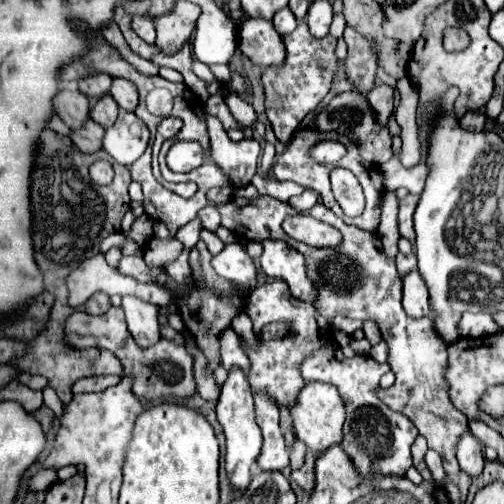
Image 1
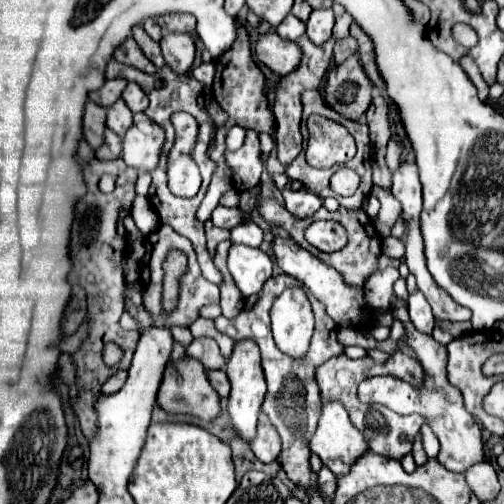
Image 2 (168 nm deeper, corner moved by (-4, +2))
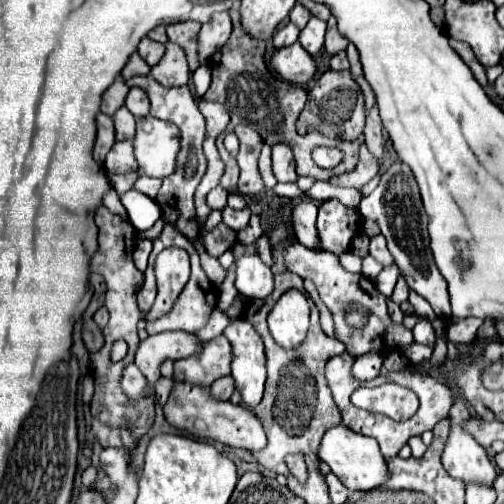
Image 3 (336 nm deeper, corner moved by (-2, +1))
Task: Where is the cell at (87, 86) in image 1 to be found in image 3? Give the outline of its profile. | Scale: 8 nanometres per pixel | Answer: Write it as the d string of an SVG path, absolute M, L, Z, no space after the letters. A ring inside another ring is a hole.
M116 78L114 84L102 94L102 104L100 104L100 110L108 116L112 116L122 104L124 104L124 98L128 94L128 84L124 82L124 78Z

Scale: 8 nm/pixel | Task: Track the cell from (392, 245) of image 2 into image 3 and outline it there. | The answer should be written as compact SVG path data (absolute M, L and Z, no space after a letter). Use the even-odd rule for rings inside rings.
M395 263L391 266L385 267L374 280L377 290L386 297L390 297L393 293L399 275L399 268Z

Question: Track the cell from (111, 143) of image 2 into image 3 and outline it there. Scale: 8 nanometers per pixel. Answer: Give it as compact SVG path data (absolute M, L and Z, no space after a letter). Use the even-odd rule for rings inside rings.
M122 140L122 142L116 142L108 156L106 156L106 162L104 162L106 170L108 172L128 172L128 170L136 170L136 160L134 160L134 148L132 148L132 142L130 140Z

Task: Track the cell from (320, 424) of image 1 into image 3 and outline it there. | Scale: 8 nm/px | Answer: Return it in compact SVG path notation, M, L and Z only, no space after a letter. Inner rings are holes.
M338 424L332 426L330 430L326 430L318 456L322 462L326 462L330 466L330 470L342 480L342 484L348 490L372 490L378 488L380 484L386 482L386 460L380 454L378 442L374 442L374 438L370 436L362 436L362 434L354 434L350 428Z

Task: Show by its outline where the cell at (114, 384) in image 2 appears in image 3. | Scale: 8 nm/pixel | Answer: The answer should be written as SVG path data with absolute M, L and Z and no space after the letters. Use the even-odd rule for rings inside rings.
M130 364L130 366L126 366L126 370L122 374L120 386L130 398L140 398L146 388L146 378L142 376L142 372L134 364Z

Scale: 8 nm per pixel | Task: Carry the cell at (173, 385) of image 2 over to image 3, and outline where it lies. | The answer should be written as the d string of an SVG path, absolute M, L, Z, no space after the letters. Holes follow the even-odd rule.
M176 382L170 392L168 402L164 404L164 416L172 426L180 430L188 430L194 436L218 440L234 448L256 452L256 450L266 448L266 442L268 442L262 422L254 416L254 412L242 410L242 406L234 406L232 402L218 402L218 398L210 394L210 388L202 388L196 384Z

